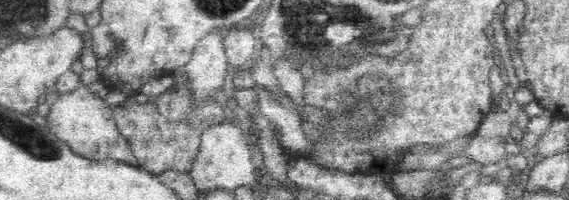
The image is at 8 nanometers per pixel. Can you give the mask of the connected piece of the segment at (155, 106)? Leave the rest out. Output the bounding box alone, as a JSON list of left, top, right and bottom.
[113,85,225,175]

